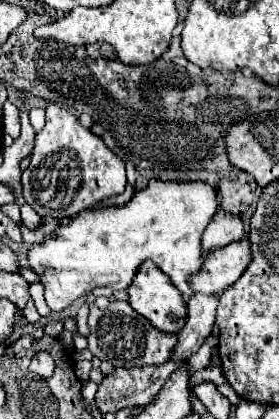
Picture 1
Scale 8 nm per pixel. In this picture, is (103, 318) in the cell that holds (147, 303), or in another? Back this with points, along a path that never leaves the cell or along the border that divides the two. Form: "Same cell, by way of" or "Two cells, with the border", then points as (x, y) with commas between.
Two cells, with the border (128, 300), (129, 305), (139, 315), (148, 319), (151, 325), (154, 325), (159, 331), (167, 333), (178, 332)

